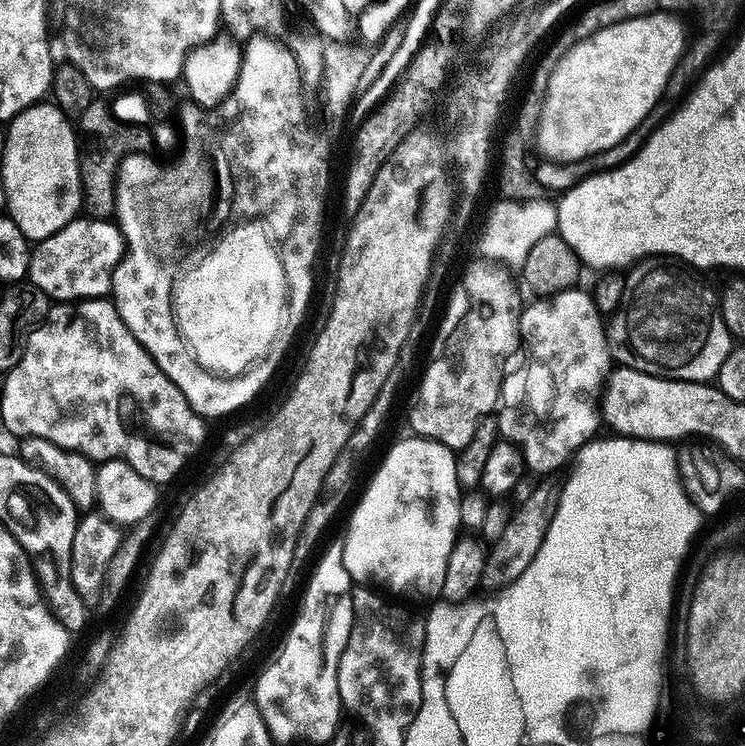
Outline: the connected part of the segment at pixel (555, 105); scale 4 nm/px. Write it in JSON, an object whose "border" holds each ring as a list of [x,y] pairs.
{"border":[[[663,10],[654,11],[646,16],[630,17],[626,21],[620,21],[616,25],[606,26],[600,29],[584,41],[578,42],[573,48],[555,63],[551,65],[549,71],[549,86],[545,92],[545,102],[541,110],[541,118],[537,124],[534,148],[541,152],[543,159],[557,164],[569,164],[575,160],[585,160],[587,156],[598,154],[602,150],[610,150],[618,142],[622,142],[634,129],[636,129],[651,112],[661,103],[660,95],[665,95],[668,87],[668,80],[672,72],[676,69],[676,63],[686,50],[686,36],[684,38],[684,28],[679,24],[675,15]]]}

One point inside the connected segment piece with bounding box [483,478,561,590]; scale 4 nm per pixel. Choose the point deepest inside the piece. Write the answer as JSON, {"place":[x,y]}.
{"place":[514,549]}

